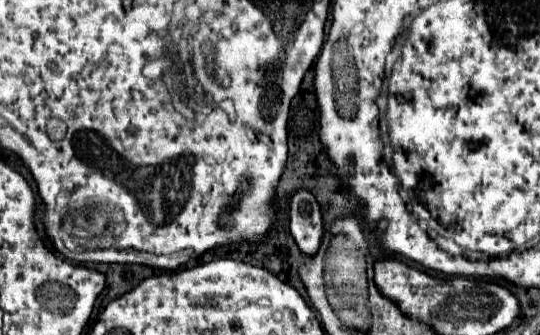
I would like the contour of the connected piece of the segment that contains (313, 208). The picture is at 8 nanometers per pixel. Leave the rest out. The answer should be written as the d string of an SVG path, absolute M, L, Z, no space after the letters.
M305 189L297 191L291 199L291 235L303 255L313 257L319 251L323 237L321 211L315 197Z

